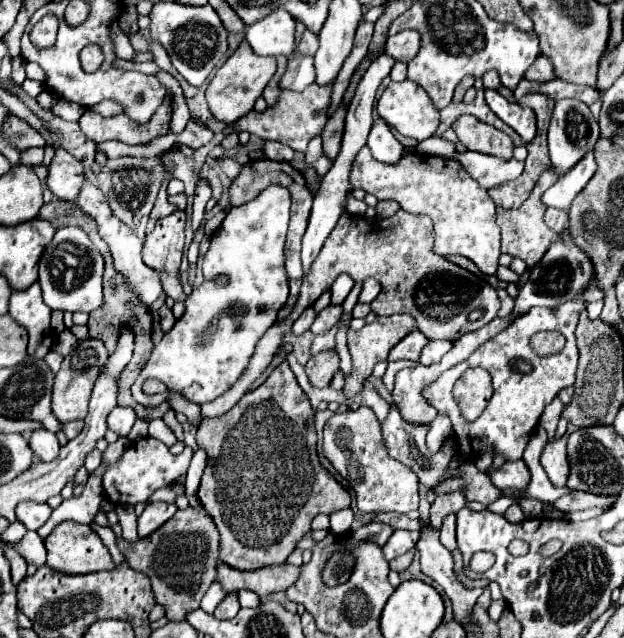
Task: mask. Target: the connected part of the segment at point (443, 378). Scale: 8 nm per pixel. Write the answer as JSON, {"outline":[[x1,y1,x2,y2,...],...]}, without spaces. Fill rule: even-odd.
{"outline":[[582,287,580,293,556,307,532,307,532,311,516,317,510,327,500,331,496,337,480,345,466,361,450,367,436,379,426,391,426,399,442,413,446,413,452,421,454,439,458,443,458,453,464,459,476,459,482,453,492,451,494,455,502,455,506,461,520,461,522,453,530,441,532,429,538,425,538,419,544,411,544,407,556,397,556,393,562,387,574,385,574,375,578,367,578,347,576,347,576,325,578,315,582,309,586,309,586,295,588,287],[538,331,560,331,566,337,566,347,552,357,538,357,530,349,530,337],[470,367,482,367,492,375,494,381,494,395,488,407,484,409,484,415,480,415,476,421,468,423,460,417,458,405,452,397,452,387,456,379]]}

